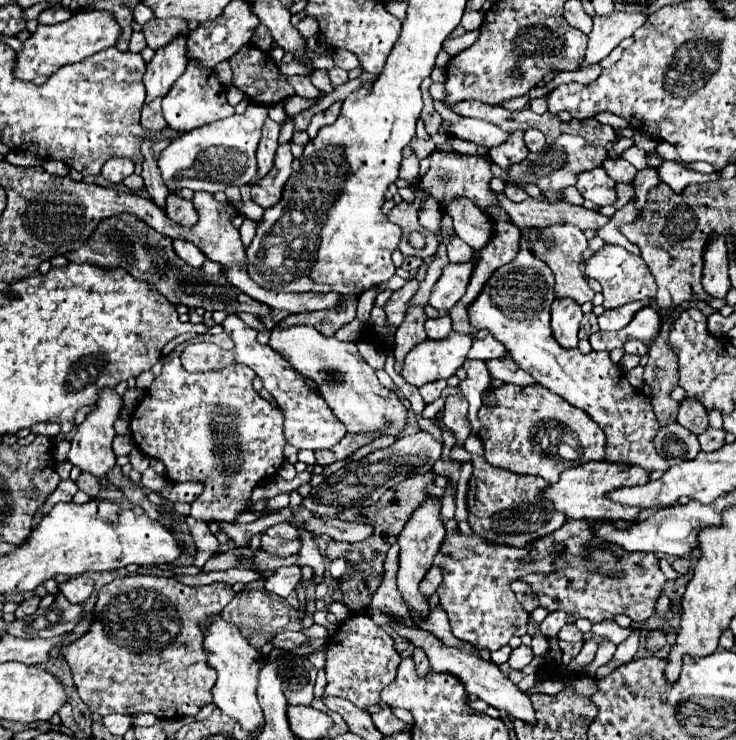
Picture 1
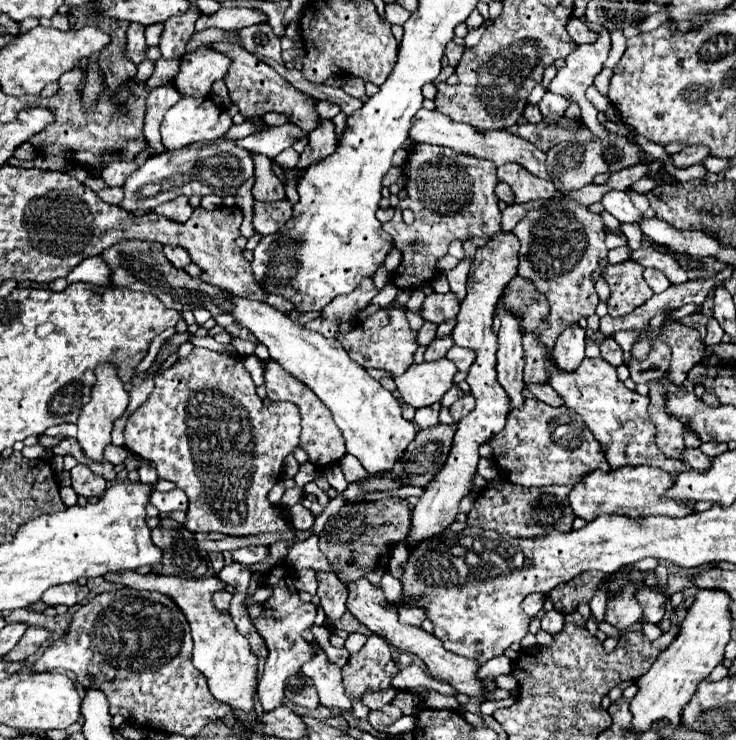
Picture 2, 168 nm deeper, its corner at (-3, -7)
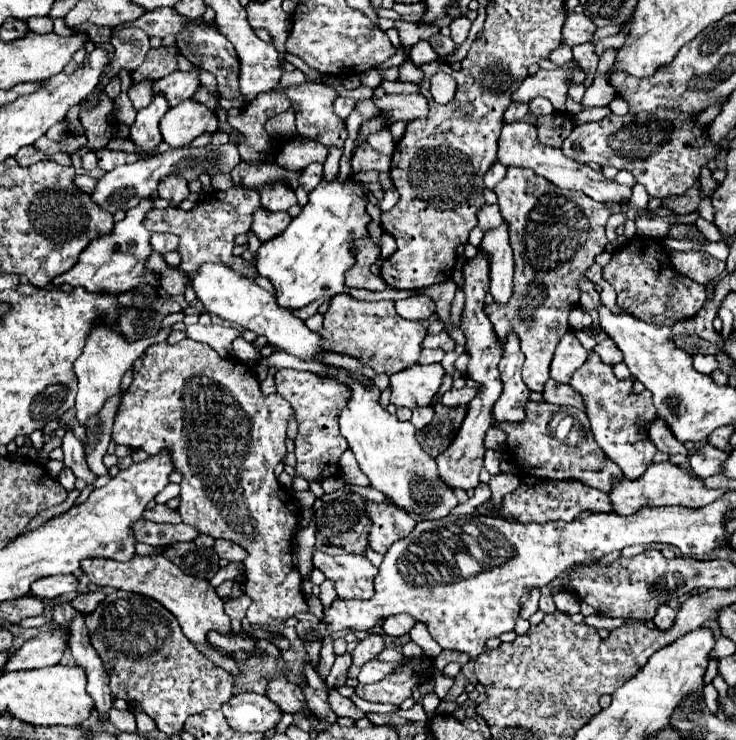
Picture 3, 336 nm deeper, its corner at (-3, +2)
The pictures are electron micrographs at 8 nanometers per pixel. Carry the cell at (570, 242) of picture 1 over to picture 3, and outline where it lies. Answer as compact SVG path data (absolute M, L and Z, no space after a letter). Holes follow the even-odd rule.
M508 167L506 177L494 187L498 207L510 229L510 245L514 251L514 295L506 305L486 303L488 315L500 345L508 331L520 339L526 357L522 379L530 391L544 391L550 379L550 361L560 339L570 331L568 313L578 307L578 281L594 263L594 257L606 247L606 221L612 215L608 205L598 203L582 191L562 191L548 179L522 167Z

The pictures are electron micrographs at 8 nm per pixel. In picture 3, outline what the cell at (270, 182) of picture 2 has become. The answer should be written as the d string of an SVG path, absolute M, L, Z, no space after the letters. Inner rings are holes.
M274 185L260 191L260 207L268 211L286 211L296 205L296 195L286 185Z

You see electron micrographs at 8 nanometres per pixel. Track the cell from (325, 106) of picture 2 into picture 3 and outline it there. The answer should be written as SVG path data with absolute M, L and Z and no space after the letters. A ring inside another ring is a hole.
M338 97L336 103L334 103L334 113L342 119L346 119L352 111L352 107L356 107L356 101L354 99L346 99L346 97Z

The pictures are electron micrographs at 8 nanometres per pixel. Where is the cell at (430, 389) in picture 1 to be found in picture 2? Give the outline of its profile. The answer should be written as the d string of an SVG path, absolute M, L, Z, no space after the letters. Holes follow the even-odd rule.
M440 402L428 406L428 408L418 408L416 410L416 424L424 430L424 428L430 428L438 422L438 412L440 412Z

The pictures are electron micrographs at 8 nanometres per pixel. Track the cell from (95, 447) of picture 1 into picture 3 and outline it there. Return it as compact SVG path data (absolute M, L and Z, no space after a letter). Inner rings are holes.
M98 323L90 333L88 333L88 339L86 339L86 345L82 349L82 355L74 361L74 373L76 373L76 379L78 379L78 393L76 393L76 417L82 425L86 425L88 417L96 415L102 405L106 403L108 397L116 395L118 389L120 389L120 381L122 381L122 375L124 371L130 369L130 365L142 357L144 353L144 347L152 345L152 343L158 343L158 341L164 341L167 339L172 329L164 328L156 335L156 337L148 337L148 339L140 339L138 343L126 343L124 337L116 331L112 331L112 327L108 327L108 323Z

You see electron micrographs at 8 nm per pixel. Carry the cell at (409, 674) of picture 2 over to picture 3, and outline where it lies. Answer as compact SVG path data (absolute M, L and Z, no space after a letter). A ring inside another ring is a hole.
M370 661L362 667L362 673L356 677L358 683L366 685L366 683L376 683L380 679L384 679L386 675L392 673L392 669L396 669L398 663L384 663L384 661Z

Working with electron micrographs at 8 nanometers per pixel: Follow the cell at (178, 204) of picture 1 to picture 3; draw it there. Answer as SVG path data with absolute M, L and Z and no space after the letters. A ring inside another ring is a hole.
M172 175L172 177L164 177L158 183L158 197L170 201L172 207L176 207L180 201L184 201L188 197L188 181L180 179L180 175Z

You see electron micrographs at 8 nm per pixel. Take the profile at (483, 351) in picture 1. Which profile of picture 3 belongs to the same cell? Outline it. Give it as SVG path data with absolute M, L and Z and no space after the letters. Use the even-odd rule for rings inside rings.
M442 331L442 333L438 333L438 335L426 335L426 337L424 337L422 347L424 347L424 349L428 347L428 349L452 351L452 349L454 349L454 339L452 339L446 331Z

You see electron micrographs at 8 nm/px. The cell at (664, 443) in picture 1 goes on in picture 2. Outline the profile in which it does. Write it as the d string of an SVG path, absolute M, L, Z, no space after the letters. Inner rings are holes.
M686 448L682 452L682 462L686 462L692 470L706 470L710 466L710 458L700 452L700 448Z

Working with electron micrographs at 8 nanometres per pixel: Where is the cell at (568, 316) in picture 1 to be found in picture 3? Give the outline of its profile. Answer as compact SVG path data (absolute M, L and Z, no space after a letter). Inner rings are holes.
M568 331L556 347L554 359L550 363L550 377L558 383L570 383L570 377L576 369L584 365L588 351L580 345L574 331Z

